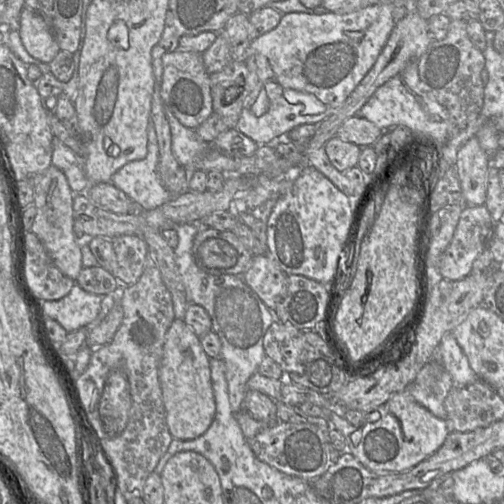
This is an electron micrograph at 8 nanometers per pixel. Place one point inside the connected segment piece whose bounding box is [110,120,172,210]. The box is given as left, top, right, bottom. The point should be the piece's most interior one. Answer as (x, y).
(139, 180)

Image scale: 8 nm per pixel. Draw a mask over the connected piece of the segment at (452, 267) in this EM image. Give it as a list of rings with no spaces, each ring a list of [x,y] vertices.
[[[464,205],[453,238],[439,260],[439,273],[446,280],[461,280],[472,272],[475,259],[488,248],[488,241],[495,226],[485,205]]]

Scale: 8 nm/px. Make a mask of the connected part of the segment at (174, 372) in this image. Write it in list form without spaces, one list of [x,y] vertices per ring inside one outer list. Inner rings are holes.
[[[175,318],[167,330],[159,365],[159,382],[165,420],[171,436],[178,440],[193,440],[204,434],[216,411],[210,361],[200,343],[200,337],[183,319]]]

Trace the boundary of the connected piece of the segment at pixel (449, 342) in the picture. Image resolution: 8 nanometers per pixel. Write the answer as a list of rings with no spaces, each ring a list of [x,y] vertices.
[[[446,333],[442,337],[432,359],[440,360],[455,385],[470,385],[478,379],[453,333]]]

